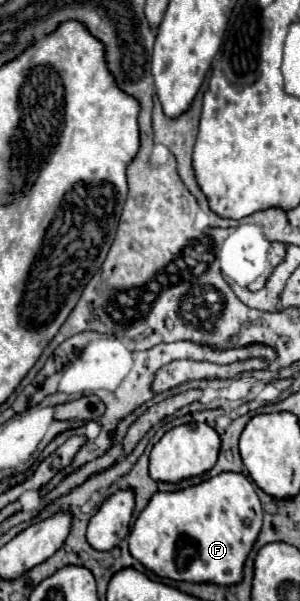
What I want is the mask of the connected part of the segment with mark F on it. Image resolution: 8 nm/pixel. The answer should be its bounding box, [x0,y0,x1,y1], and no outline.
[129,472,263,584]

